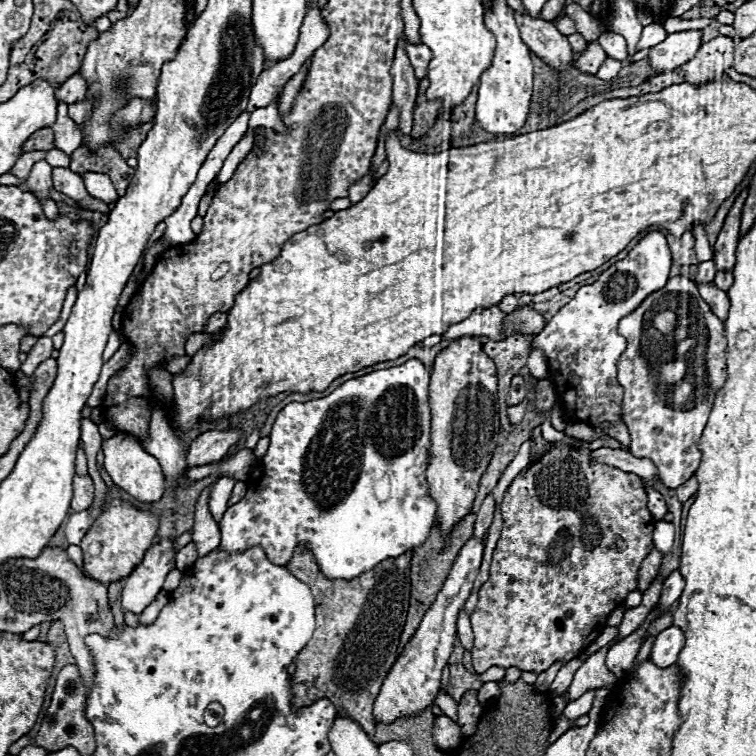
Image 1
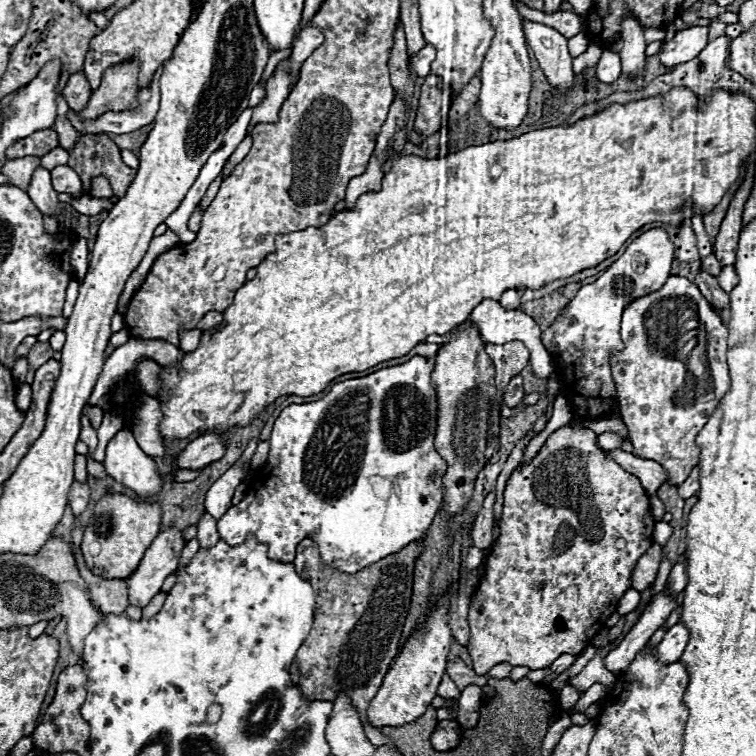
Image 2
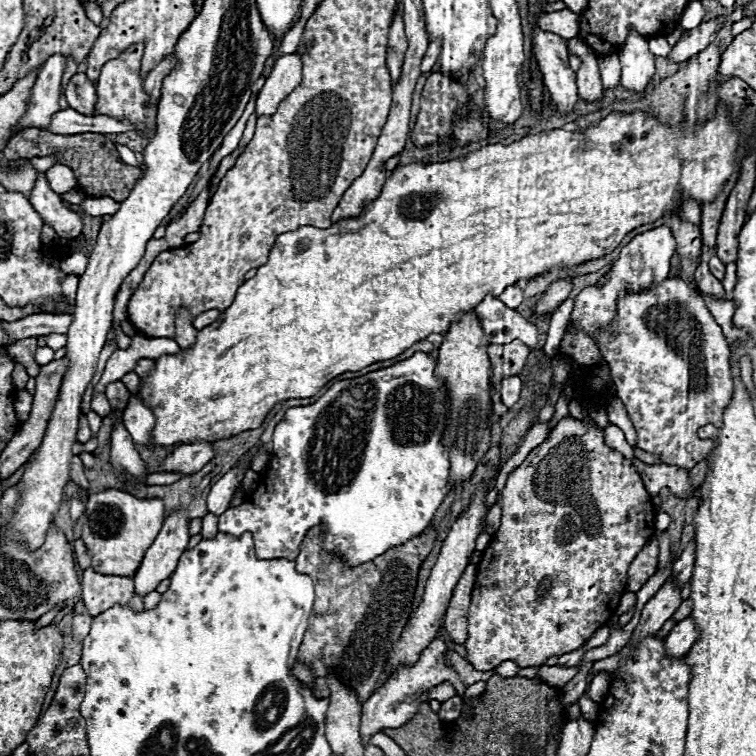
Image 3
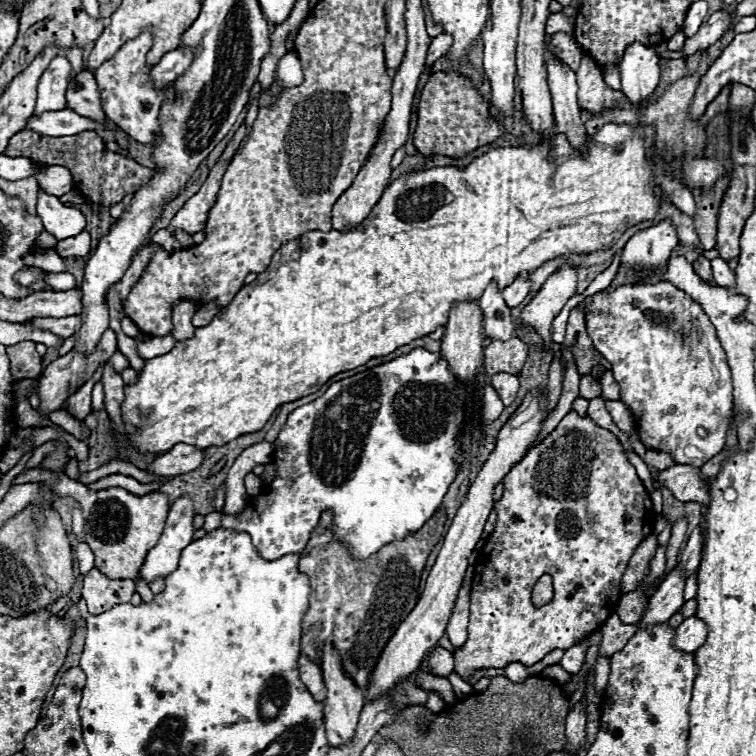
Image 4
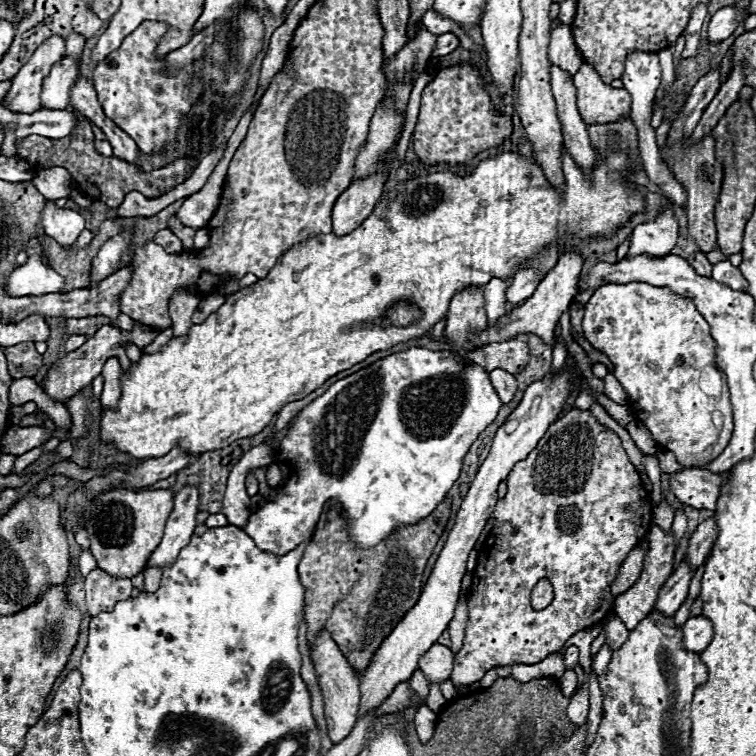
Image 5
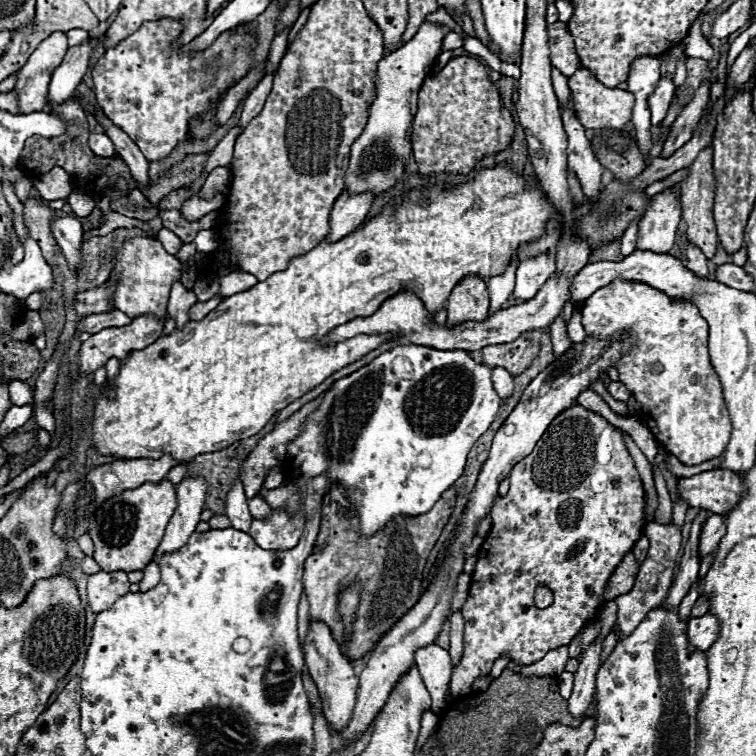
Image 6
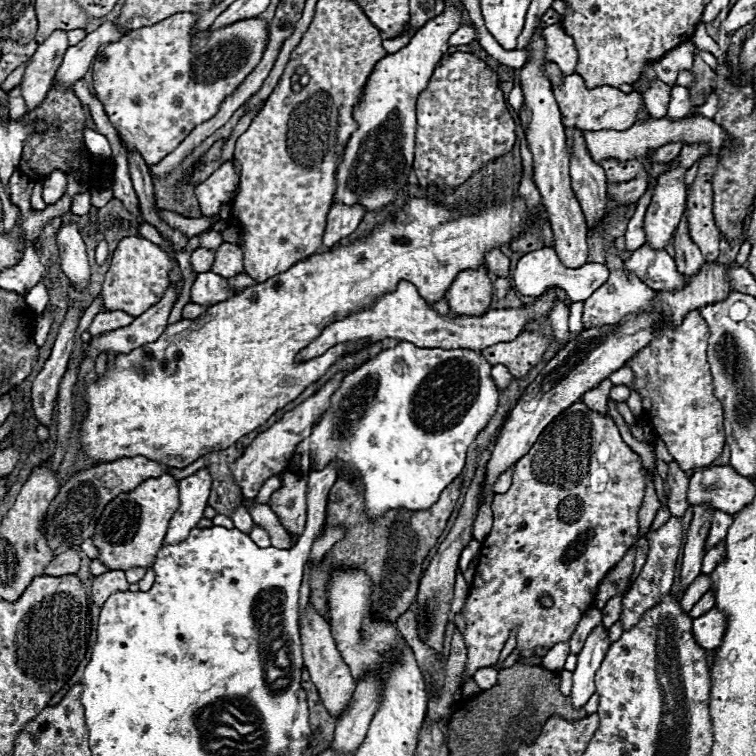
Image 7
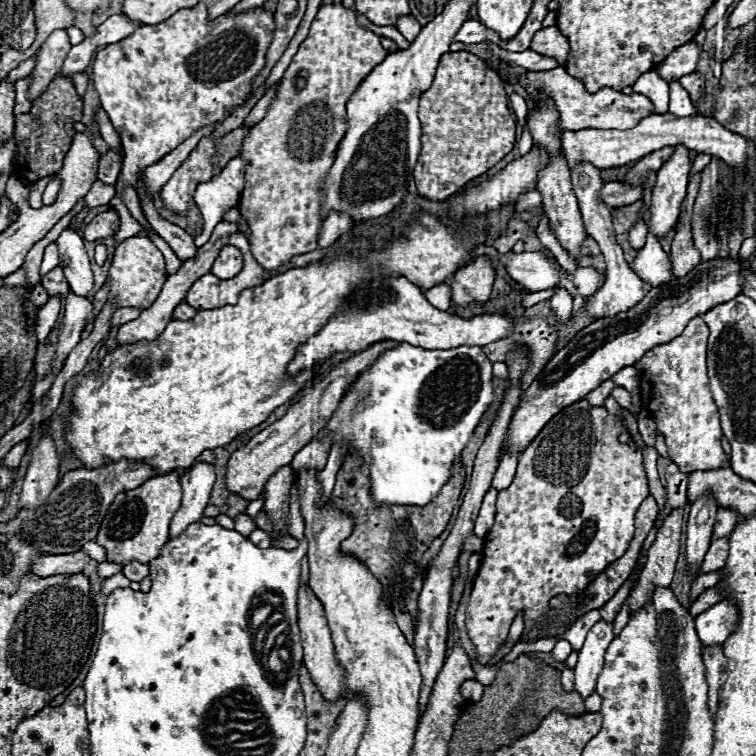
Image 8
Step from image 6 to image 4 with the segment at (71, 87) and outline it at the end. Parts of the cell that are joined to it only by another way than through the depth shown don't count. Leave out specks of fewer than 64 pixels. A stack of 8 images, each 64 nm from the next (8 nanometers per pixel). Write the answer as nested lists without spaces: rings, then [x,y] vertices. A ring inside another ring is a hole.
[[[58,54],[42,74],[38,82],[38,98],[36,98],[36,108],[34,116],[38,112],[54,112],[54,110],[64,110],[66,108],[66,88],[70,82],[70,62]]]

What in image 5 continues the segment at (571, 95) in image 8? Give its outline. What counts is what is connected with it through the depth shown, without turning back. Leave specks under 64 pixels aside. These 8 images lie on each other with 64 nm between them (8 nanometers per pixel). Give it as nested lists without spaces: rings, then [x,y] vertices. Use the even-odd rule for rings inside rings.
[[[582,64],[574,74],[578,110],[586,124],[608,124],[630,112],[630,94],[624,88],[604,84],[590,64]]]

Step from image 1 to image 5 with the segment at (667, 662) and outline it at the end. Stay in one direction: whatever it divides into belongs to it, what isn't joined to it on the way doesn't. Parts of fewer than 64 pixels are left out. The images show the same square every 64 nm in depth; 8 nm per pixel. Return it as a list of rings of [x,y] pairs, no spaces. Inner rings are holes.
[[[694,616],[694,618],[688,618],[688,622],[682,626],[682,644],[688,652],[702,652],[710,640],[712,640],[712,622],[708,618],[702,618],[702,616]]]

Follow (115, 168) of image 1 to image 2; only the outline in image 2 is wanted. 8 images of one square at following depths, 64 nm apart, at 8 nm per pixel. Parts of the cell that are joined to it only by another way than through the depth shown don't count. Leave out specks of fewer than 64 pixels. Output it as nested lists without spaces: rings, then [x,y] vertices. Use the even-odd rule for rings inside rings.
[[[86,134],[82,136],[74,150],[68,152],[70,154],[70,160],[68,160],[68,166],[82,178],[82,184],[84,184],[84,190],[88,190],[90,186],[90,180],[96,178],[96,176],[106,176],[110,180],[110,186],[114,190],[114,196],[116,198],[122,198],[128,190],[128,186],[132,184],[134,176],[136,176],[136,170],[134,168],[128,168],[122,158],[120,158],[120,150],[118,146],[106,136],[106,134]]]

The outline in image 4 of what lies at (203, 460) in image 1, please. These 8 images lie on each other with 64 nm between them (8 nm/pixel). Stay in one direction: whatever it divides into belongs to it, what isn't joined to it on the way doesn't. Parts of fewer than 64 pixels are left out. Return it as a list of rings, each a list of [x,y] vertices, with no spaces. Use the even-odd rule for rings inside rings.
[[[176,444],[164,456],[156,458],[150,464],[148,472],[156,476],[178,476],[178,472],[190,472],[190,468],[198,468],[198,464],[202,464],[202,456],[202,448],[194,448],[190,444]]]

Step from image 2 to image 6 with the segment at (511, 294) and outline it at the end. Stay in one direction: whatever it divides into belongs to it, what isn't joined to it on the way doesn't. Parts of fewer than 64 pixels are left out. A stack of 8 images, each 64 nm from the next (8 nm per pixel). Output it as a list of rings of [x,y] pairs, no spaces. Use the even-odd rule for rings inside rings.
[[[538,256],[522,260],[516,270],[516,288],[512,292],[512,298],[520,300],[534,298],[540,286],[554,274],[554,270],[556,270],[554,256]]]

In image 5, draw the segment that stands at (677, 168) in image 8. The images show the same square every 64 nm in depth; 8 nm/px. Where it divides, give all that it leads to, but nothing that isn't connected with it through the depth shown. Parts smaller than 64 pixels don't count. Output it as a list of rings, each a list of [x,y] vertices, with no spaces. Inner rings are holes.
[[[666,208],[654,222],[646,222],[634,228],[630,248],[626,256],[668,256],[676,246],[678,222],[670,208]]]

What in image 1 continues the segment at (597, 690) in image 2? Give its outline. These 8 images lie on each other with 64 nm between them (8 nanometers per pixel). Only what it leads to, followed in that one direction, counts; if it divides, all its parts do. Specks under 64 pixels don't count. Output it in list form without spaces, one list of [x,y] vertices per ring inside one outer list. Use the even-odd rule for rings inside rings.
[[[588,690],[586,694],[582,694],[578,700],[570,702],[570,704],[564,708],[564,716],[568,718],[568,722],[570,722],[572,726],[574,726],[574,722],[576,722],[580,716],[584,716],[584,714],[590,712],[592,700],[594,700],[594,690]]]

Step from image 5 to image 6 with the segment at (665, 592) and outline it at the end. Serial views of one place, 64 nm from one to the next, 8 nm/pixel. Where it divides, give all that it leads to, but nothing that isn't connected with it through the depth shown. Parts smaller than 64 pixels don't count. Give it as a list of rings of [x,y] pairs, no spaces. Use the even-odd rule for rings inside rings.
[[[700,510],[694,524],[692,524],[692,532],[690,532],[690,540],[686,544],[684,556],[680,560],[678,566],[678,574],[674,576],[674,582],[670,584],[670,590],[666,594],[666,598],[662,600],[662,608],[678,608],[682,598],[688,594],[690,586],[696,582],[698,578],[698,568],[700,568],[700,558],[698,558],[698,536],[702,530],[702,524],[706,522],[706,518],[710,516],[710,512]]]

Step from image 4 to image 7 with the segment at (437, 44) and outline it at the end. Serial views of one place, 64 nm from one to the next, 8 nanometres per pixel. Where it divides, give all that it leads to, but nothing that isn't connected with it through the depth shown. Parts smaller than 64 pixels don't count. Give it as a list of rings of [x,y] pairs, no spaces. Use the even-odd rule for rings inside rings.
[[[460,26],[460,28],[448,38],[448,44],[450,44],[450,46],[462,46],[462,44],[470,44],[472,40],[476,40],[476,30],[474,30],[474,26]]]

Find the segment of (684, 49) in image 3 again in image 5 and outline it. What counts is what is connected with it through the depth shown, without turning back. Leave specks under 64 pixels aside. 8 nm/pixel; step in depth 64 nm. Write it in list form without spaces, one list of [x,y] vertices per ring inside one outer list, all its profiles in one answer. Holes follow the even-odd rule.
[[[726,6],[726,8],[720,8],[712,18],[710,18],[710,24],[706,28],[706,36],[704,36],[704,42],[706,44],[712,44],[712,42],[720,42],[724,38],[728,38],[736,26],[742,24],[744,20],[744,10],[738,8],[738,6]]]

